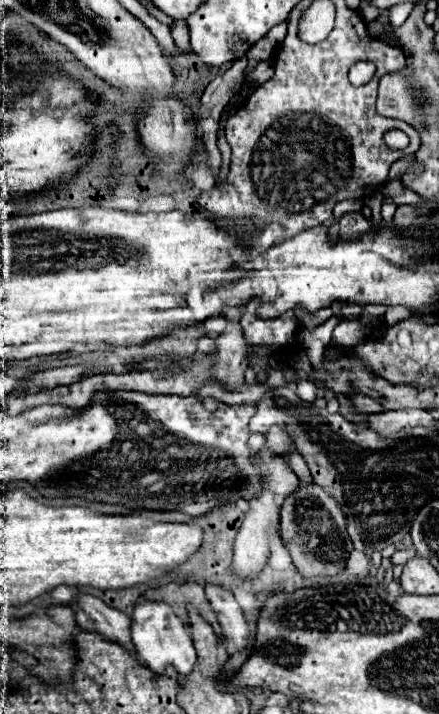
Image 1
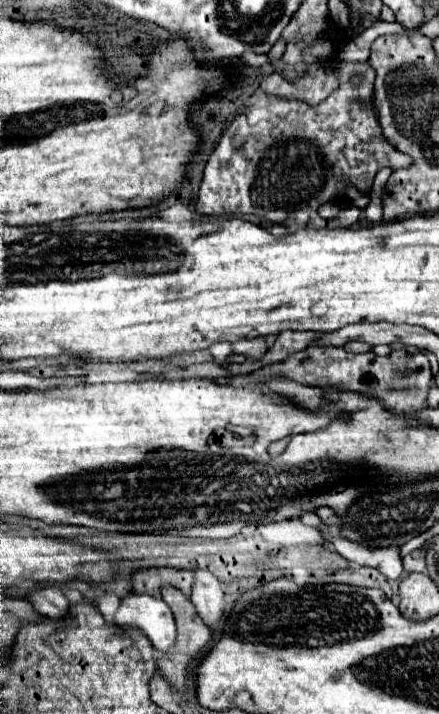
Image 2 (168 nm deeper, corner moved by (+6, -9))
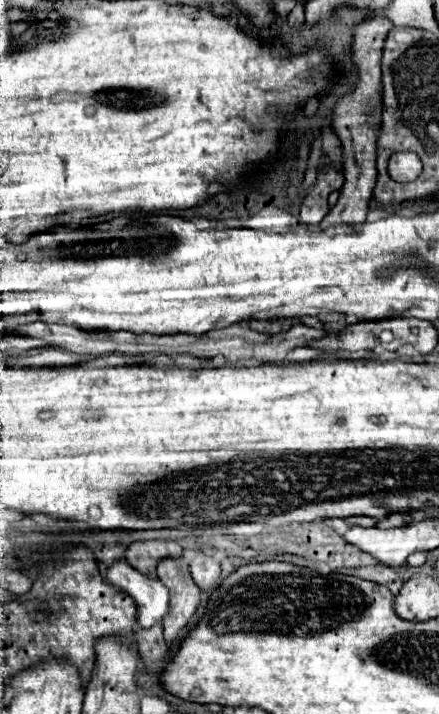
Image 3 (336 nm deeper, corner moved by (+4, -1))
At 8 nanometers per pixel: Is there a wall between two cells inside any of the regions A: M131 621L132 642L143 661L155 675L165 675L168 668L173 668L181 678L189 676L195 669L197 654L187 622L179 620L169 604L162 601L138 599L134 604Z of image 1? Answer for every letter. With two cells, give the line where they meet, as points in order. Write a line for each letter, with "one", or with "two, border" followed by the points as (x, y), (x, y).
A: one

